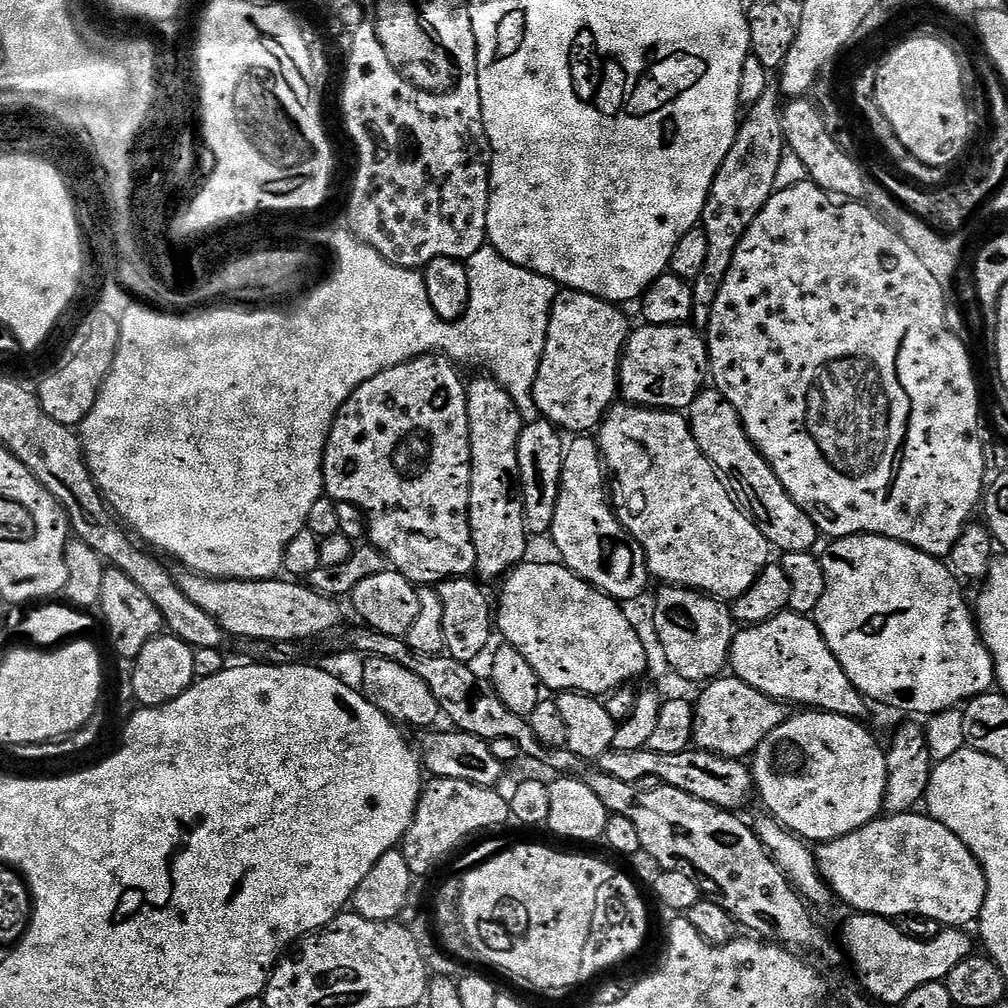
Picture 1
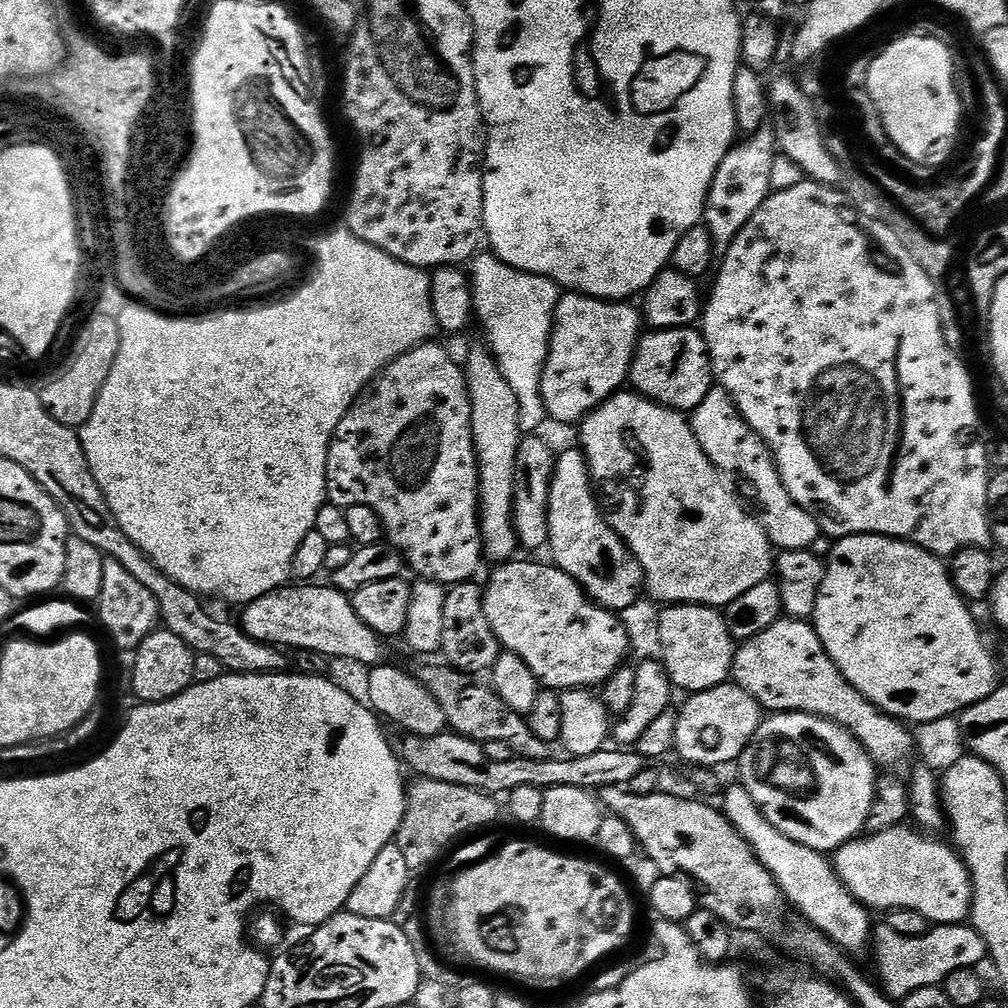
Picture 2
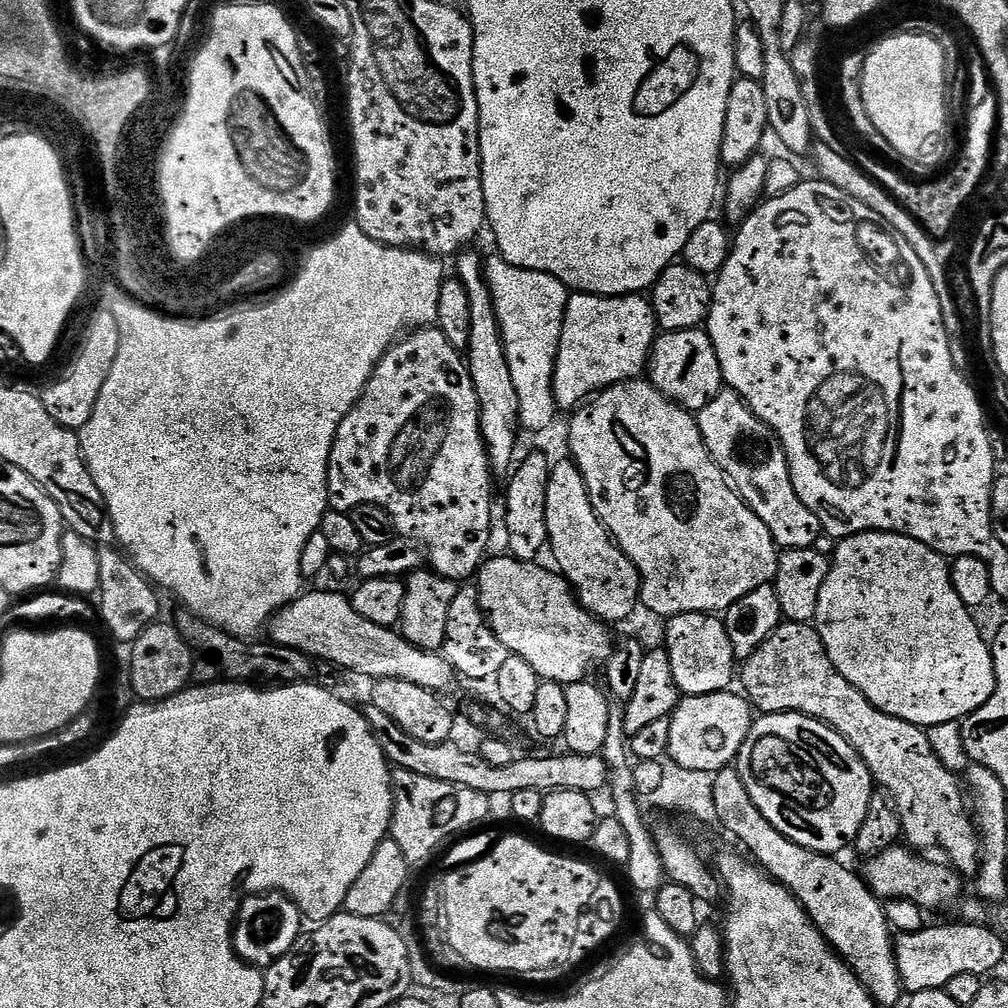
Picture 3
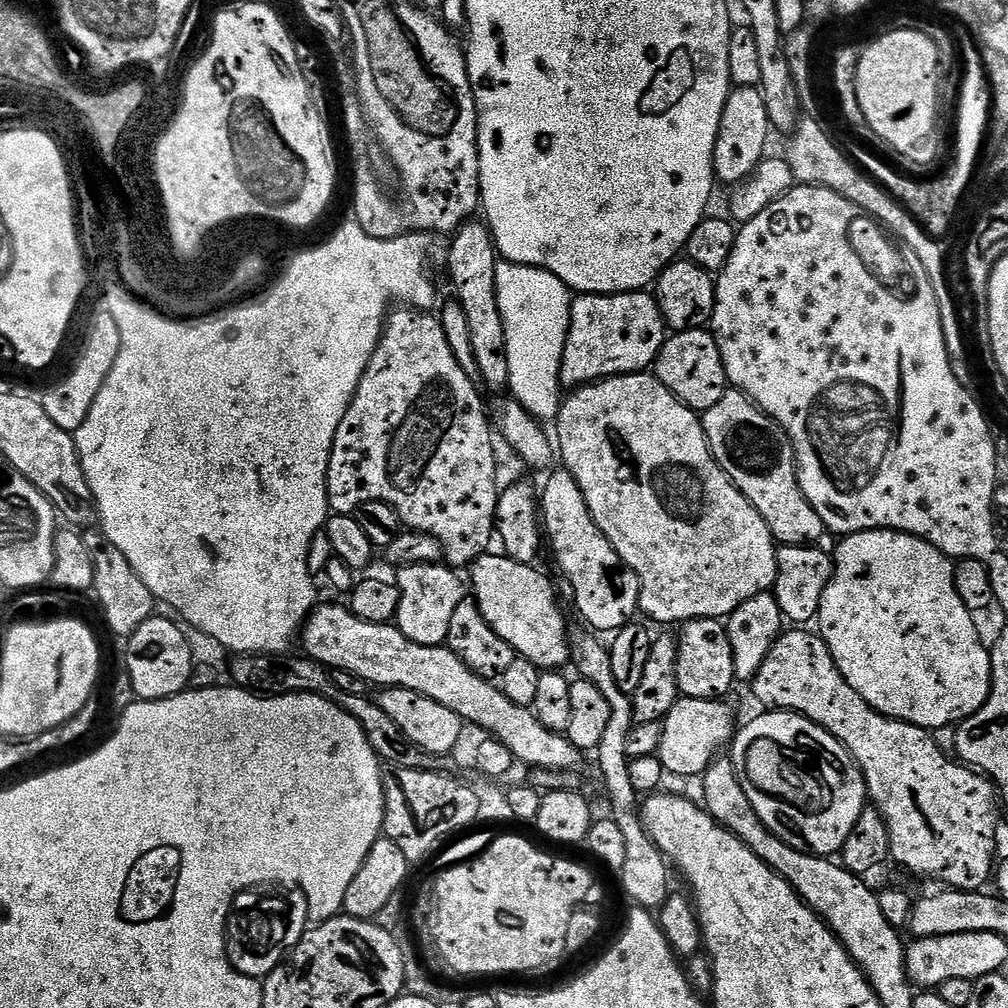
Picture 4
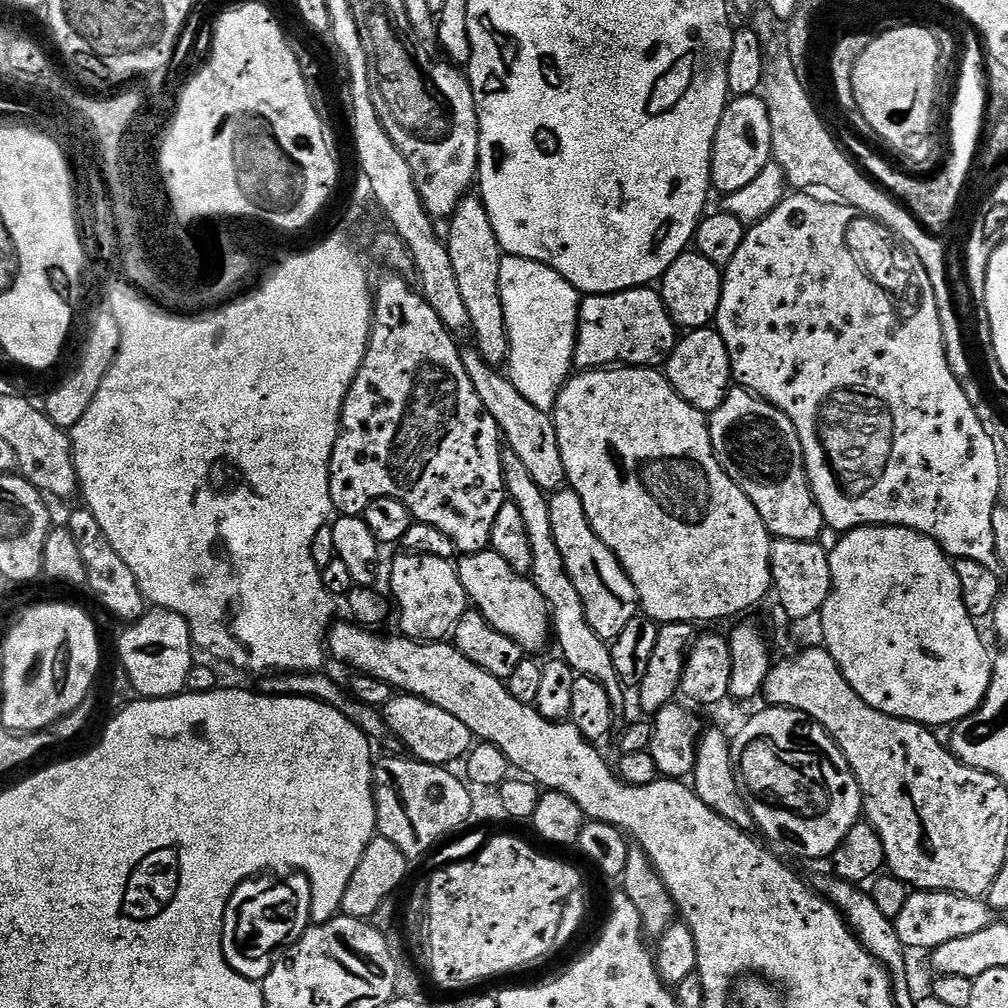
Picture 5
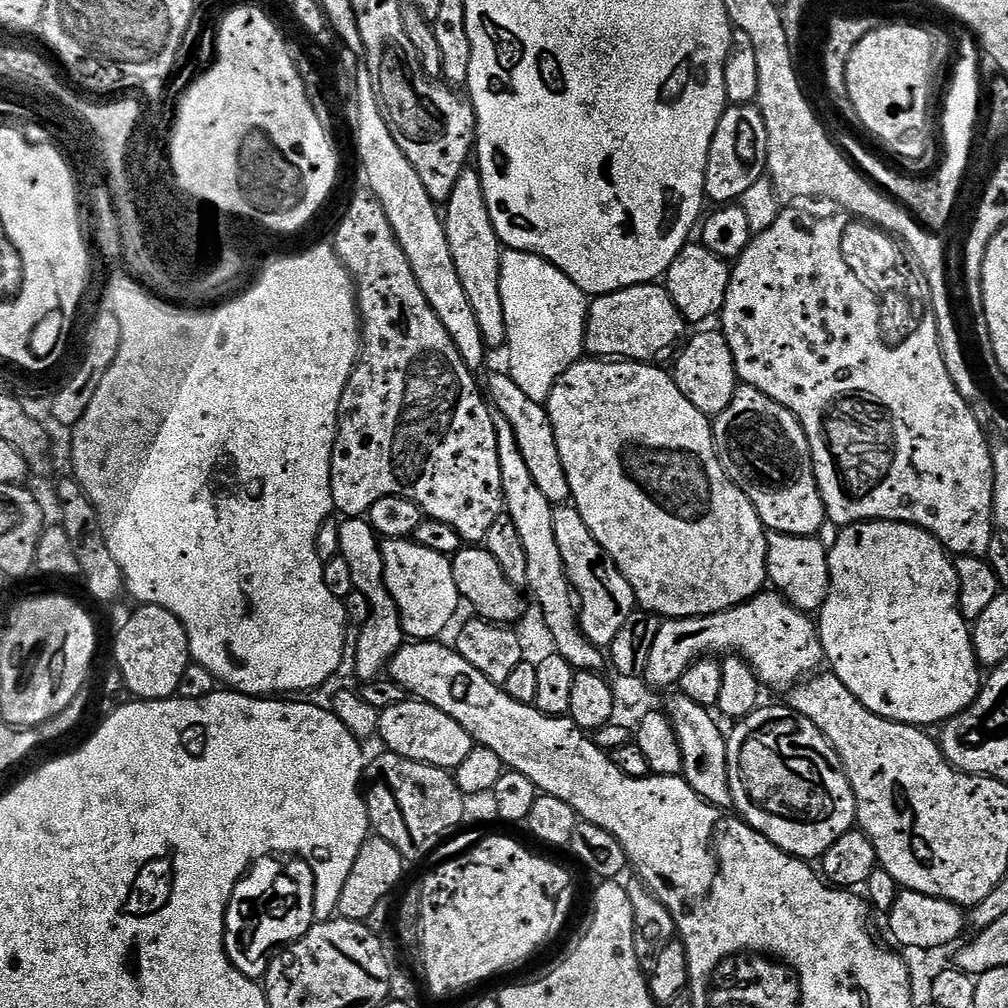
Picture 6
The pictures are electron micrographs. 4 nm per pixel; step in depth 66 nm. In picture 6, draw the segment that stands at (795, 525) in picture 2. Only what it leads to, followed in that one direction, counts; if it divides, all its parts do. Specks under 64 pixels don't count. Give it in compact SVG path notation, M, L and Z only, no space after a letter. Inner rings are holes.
M741 383L735 398L715 417L712 437L726 474L750 498L768 532L816 536L828 519L824 499L814 474L806 430L786 406L774 402L762 390Z

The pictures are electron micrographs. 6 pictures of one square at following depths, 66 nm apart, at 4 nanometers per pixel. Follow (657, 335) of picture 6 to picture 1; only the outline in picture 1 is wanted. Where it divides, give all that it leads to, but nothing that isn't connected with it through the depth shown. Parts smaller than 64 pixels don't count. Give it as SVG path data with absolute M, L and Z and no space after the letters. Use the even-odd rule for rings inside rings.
M560 290L552 304L550 326L546 330L546 350L542 350L542 362L534 378L532 393L541 417L557 429L571 434L588 434L599 429L618 396L620 383L620 355L624 352L624 343L628 341L630 327L624 317L623 307L611 304L608 300L594 298L571 290Z

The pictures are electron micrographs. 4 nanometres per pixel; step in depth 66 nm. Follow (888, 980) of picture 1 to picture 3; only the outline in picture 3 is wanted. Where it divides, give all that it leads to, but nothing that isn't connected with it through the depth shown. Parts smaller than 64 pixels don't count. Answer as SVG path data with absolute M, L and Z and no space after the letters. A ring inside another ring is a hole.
M955 923L940 924L937 928L926 926L921 932L906 932L895 937L896 969L905 993L947 988L950 978L958 978L958 974L983 977L984 972L994 971L1003 962L1004 944L999 931L991 932L984 924Z

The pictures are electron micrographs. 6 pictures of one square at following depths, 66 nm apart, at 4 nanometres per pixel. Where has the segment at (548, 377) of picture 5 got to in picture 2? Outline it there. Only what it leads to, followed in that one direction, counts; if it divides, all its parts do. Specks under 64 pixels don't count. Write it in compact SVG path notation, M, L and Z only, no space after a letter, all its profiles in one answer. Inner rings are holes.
M495 254L484 255L477 255L470 264L474 316L484 327L483 339L496 355L502 374L506 374L506 382L510 382L514 394L518 394L521 433L536 434L541 431L544 420L549 419L542 402L542 370L548 357L552 323L562 289L545 276L535 276L510 266Z

